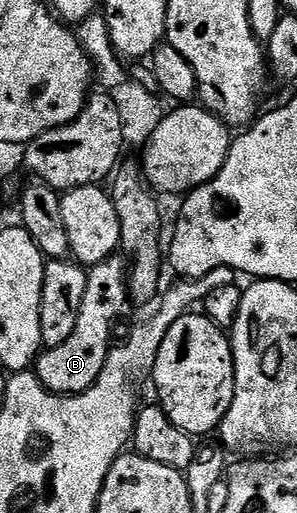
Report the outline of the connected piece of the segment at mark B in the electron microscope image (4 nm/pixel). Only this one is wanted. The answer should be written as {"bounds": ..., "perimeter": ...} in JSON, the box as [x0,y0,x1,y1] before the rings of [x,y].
{"bounds":[36,254,128,394],"perimeter":[[[115,254],[87,271],[82,313],[76,322],[76,330],[72,330],[72,338],[55,348],[46,348],[39,355],[36,375],[43,387],[49,392],[73,394],[88,390],[96,383],[112,347],[110,331],[114,328],[114,319],[121,314],[125,304],[128,304],[126,265],[121,255]]]}

